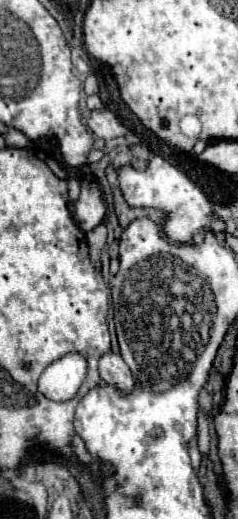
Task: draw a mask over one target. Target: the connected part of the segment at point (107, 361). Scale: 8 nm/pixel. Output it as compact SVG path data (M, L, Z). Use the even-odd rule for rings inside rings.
M106 353L102 355L100 363L98 363L98 369L100 369L100 377L106 385L112 385L116 387L118 391L122 393L130 393L134 387L136 387L136 381L128 369L128 365L124 363L124 359L116 353Z

